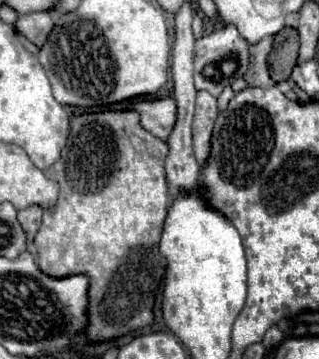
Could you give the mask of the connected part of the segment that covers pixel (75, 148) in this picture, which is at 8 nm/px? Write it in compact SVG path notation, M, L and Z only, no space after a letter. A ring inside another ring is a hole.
M136 111L86 113L72 119L62 159L44 171L48 179L58 183L60 195L54 209L44 209L42 225L34 237L36 261L40 271L50 277L60 279L80 273L90 279L88 327L84 327L82 333L94 343L118 339L130 331L152 325L154 321L152 307L166 267L166 259L158 251L162 223L170 205L164 171L166 155L166 141L148 133L140 125L140 115ZM132 135L140 137L140 149L132 143Z

